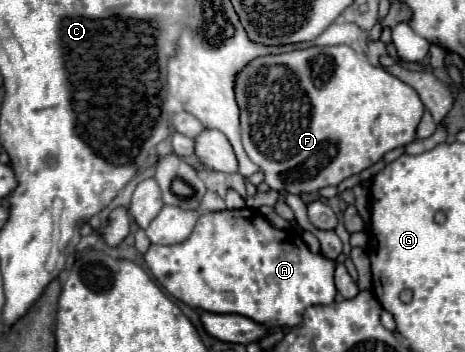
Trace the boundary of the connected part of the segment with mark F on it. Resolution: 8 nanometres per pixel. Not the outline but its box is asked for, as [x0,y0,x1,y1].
[234,44,424,194]

